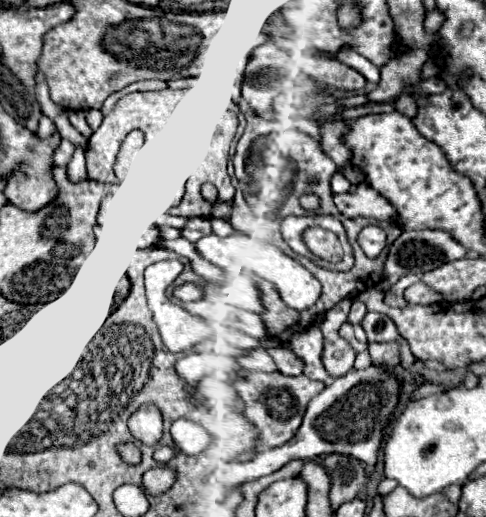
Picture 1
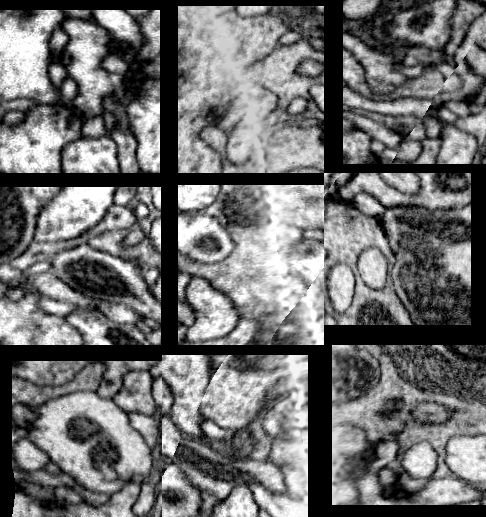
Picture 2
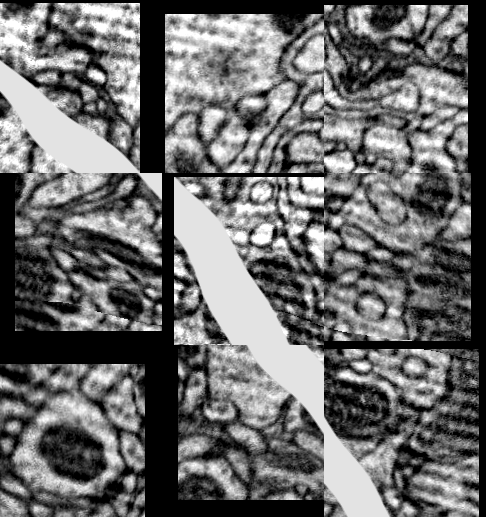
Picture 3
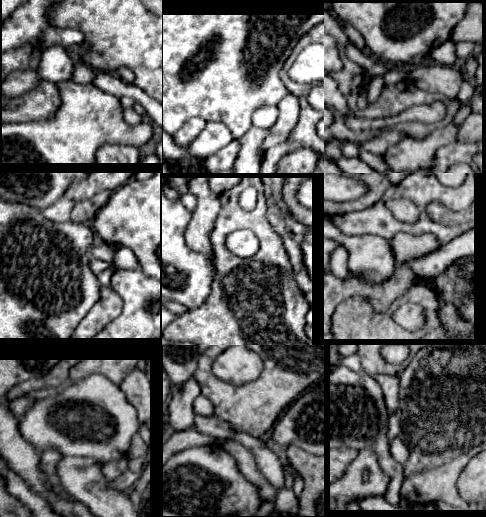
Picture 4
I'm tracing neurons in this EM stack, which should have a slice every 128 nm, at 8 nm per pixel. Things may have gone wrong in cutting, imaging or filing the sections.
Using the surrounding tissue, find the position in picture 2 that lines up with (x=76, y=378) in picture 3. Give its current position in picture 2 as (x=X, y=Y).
(x=97, y=380)

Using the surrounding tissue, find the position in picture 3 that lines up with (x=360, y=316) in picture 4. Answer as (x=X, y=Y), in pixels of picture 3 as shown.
(x=356, y=309)

